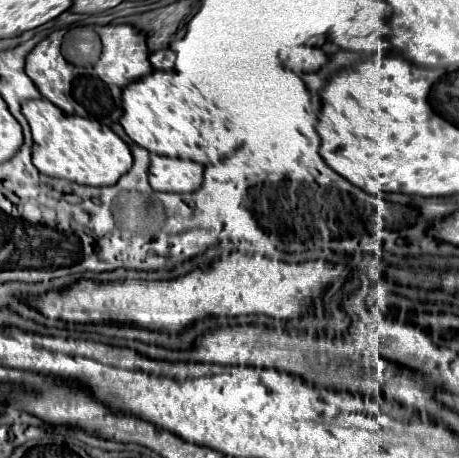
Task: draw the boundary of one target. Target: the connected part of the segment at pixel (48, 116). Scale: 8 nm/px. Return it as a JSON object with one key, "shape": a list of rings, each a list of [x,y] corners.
{"shape":[[[45,98],[27,100],[21,108],[33,134],[33,164],[41,174],[77,184],[111,186],[131,168],[133,156],[129,146],[109,126],[63,114]]]}

